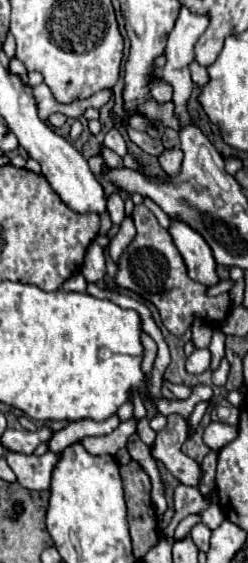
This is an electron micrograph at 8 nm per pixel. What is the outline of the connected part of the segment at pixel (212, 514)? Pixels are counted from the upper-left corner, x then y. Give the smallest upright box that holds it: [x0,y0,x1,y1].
[201,502,225,530]

